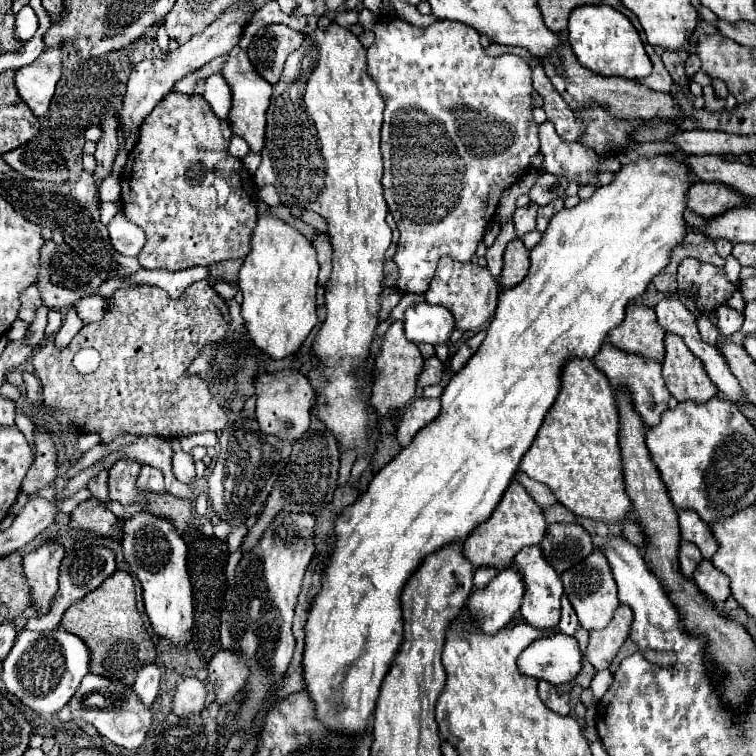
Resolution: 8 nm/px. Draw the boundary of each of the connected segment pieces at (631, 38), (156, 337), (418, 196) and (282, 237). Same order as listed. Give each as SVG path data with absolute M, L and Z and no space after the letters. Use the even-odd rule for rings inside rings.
M587 4L571 12L567 40L577 56L577 60L601 76L621 76L627 80L641 80L651 74L651 60L643 48L639 32L631 24L627 16L619 10L605 6L605 4Z
M207 280L191 284L179 300L167 296L165 290L157 286L137 284L129 288L119 288L111 298L107 298L109 308L99 322L85 324L81 332L71 340L67 348L57 348L53 340L37 346L33 352L35 376L43 386L43 404L51 410L53 418L69 434L97 434L99 442L109 444L125 434L161 434L165 438L181 438L195 432L221 432L229 418L226 410L231 410L234 399L242 395L245 399L255 393L254 360L247 360L245 368L239 372L237 390L232 399L221 402L213 398L199 376L189 376L187 368L197 352L209 342L221 342L229 330L229 308L227 302L213 290ZM81 348L95 348L101 354L99 368L91 374L81 374L73 366L73 356Z
M383 16L373 28L375 32L375 44L367 50L367 72L375 78L379 92L385 100L385 122L381 130L381 154L385 162L383 172L383 192L387 206L397 222L397 228L401 232L401 238L397 242L397 254L393 256L393 262L397 264L399 278L395 288L403 294L425 294L427 286L431 284L437 262L443 256L451 256L457 262L469 262L471 256L477 250L479 240L485 234L487 222L493 218L495 208L499 204L499 198L505 188L509 188L513 182L517 182L531 166L531 156L539 152L539 138L537 138L537 124L531 118L531 66L525 58L519 58L515 54L503 54L497 58L491 58L485 54L483 46L479 44L479 32L467 24L455 22L455 20L439 20L427 28L417 28L397 16Z
M261 214L251 236L251 252L239 270L239 290L243 292L241 316L255 346L273 360L297 352L317 324L317 272L319 262L313 244L275 214Z

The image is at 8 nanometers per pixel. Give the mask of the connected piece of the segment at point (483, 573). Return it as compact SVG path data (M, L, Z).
M479 568L475 572L475 588L485 588L495 578L495 574L497 574L497 570L493 570L493 568Z

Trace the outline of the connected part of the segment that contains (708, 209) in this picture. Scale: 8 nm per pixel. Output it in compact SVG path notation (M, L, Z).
M695 182L687 192L687 206L699 216L715 218L731 208L747 206L747 202L741 194L737 194L737 190L725 184Z

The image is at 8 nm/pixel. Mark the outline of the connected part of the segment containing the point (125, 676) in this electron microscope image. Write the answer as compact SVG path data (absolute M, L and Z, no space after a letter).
M117 570L105 586L99 586L93 594L81 598L81 602L69 606L63 614L61 628L79 636L89 646L89 672L123 682L125 686L133 686L137 672L155 660L153 642L135 606L135 586L129 572Z

